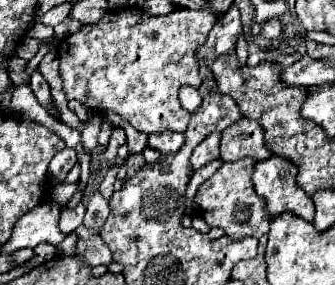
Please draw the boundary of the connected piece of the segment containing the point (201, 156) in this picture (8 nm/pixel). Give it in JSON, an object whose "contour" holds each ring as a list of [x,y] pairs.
{"contour":[[[210,134],[208,138],[204,138],[204,142],[200,142],[192,154],[192,166],[194,168],[202,168],[206,166],[208,162],[212,160],[218,160],[220,158],[220,150],[218,150],[218,144],[220,144],[220,134]]]}

